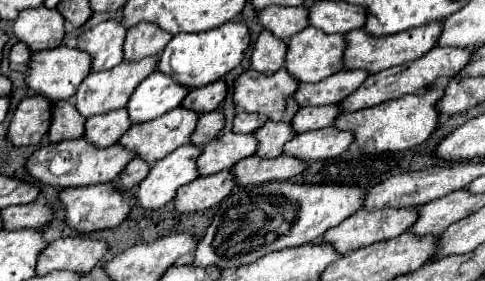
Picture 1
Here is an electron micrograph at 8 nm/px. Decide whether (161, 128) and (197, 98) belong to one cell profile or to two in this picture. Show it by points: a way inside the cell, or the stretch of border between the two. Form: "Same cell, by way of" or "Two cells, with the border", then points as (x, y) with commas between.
Two cells, with the border (180, 106), (181, 108), (190, 110), (191, 112), (198, 114), (199, 116)

